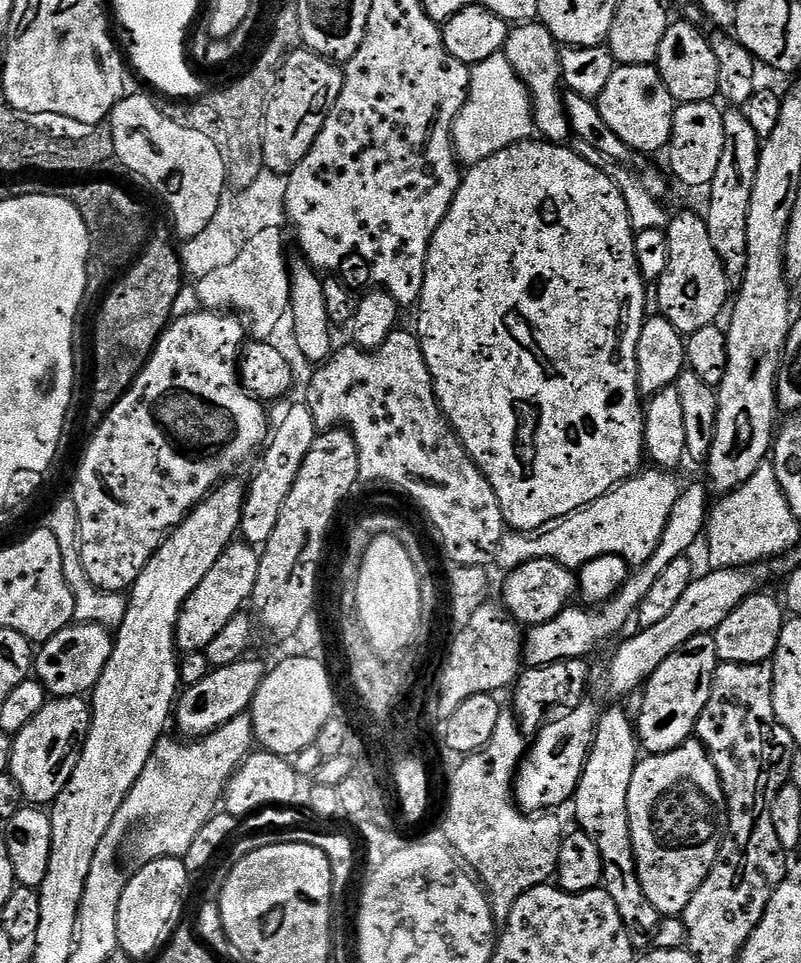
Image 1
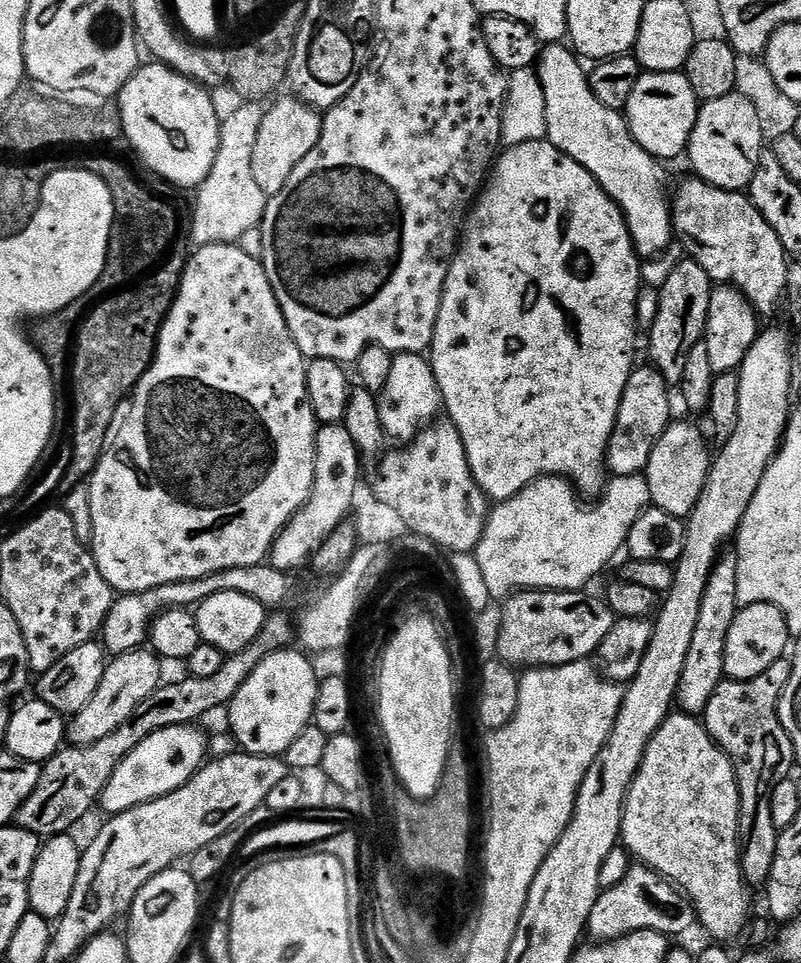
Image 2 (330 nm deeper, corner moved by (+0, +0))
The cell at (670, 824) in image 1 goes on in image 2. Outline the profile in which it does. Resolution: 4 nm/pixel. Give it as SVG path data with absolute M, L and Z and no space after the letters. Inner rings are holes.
M632 866L618 886L601 891L600 897L594 902L594 910L590 910L586 932L596 942L617 940L638 930L654 930L663 936L675 938L690 931L692 924L694 928L696 923L696 912L691 904L663 876L651 868Z

